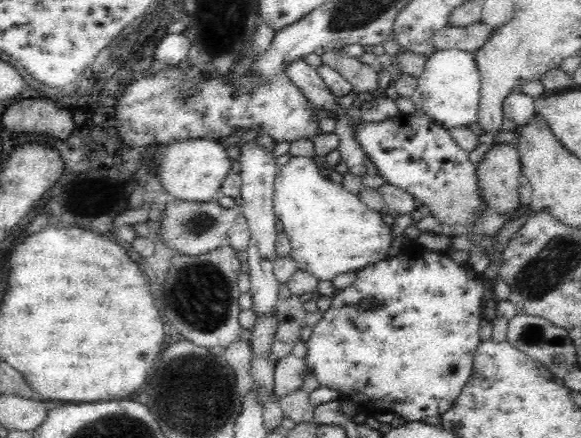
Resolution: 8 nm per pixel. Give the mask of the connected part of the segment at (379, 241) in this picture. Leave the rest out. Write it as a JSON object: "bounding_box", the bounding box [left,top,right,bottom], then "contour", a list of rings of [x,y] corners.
{"bounding_box":[273,157,393,280],"contour":[[[290,157],[285,165],[278,168],[274,183],[273,209],[276,218],[280,220],[280,222],[282,222],[284,233],[286,233],[286,235],[288,235],[288,238],[290,239],[291,251],[289,255],[294,259],[294,262],[297,264],[297,268],[309,272],[312,276],[318,278],[318,280],[332,280],[335,276],[338,276],[339,274],[346,272],[358,272],[359,270],[362,270],[362,268],[366,268],[366,266],[384,259],[387,256],[387,252],[389,251],[393,238],[390,232],[391,228],[387,226],[386,223],[384,223],[380,211],[375,211],[368,208],[360,200],[359,195],[352,194],[352,192],[344,189],[342,185],[331,181],[330,178],[325,178],[324,176],[320,175],[320,172],[318,170],[319,168],[316,166],[314,157]]]}

